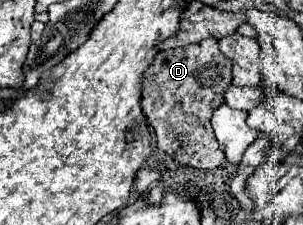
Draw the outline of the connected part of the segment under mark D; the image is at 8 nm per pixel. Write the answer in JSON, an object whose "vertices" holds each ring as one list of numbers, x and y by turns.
{"vertices":[[214,37,158,53,144,75,142,109,150,127,156,131,160,151,170,155,174,161,196,169,218,169,224,163,224,153,212,133,210,119,224,103,224,91,232,81,230,71,230,59,222,55]]}

